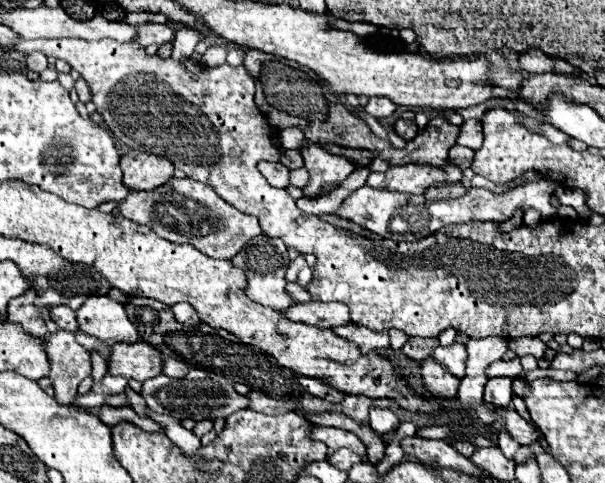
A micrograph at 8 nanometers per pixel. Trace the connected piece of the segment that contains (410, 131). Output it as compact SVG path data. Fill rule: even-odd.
M399 118L393 126L393 130L403 138L403 140L413 140L419 134L419 126L415 124L415 120L403 120Z

